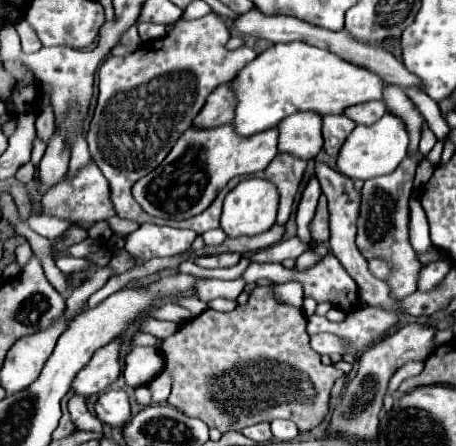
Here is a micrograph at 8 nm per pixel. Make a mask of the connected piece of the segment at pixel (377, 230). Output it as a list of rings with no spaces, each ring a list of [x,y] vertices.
[[[411,152],[395,172],[387,176],[377,176],[365,182],[361,190],[361,214],[357,224],[357,248],[365,258],[379,258],[387,260],[391,266],[391,272],[386,282],[390,287],[391,298],[395,302],[401,302],[409,294],[417,290],[417,274],[421,268],[421,262],[415,258],[415,250],[409,244],[407,238],[407,222],[409,222],[409,196],[413,192],[413,178],[415,170],[423,156],[419,152]]]

